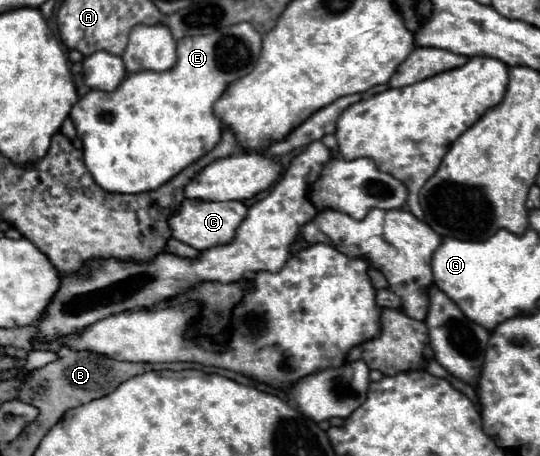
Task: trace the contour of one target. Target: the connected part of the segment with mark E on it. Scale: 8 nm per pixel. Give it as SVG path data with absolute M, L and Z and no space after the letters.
M241 22L241 24L229 26L225 30L219 30L215 34L205 34L205 36L199 36L199 38L181 38L179 44L177 44L177 64L175 64L175 68L171 68L167 72L135 72L135 74L127 74L127 78L121 82L121 86L117 90L113 90L113 92L91 90L83 98L79 98L79 102L71 110L71 120L73 120L75 128L77 128L77 136L83 142L85 166L89 168L95 182L99 186L103 186L103 190L107 190L107 192L121 192L121 194L139 194L139 192L155 190L155 188L163 186L165 182L169 182L173 176L177 176L181 170L185 170L189 164L199 160L203 154L213 150L213 146L221 138L221 122L213 114L213 104L219 100L219 96L225 92L225 88L231 82L243 78L245 74L249 74L255 68L255 62L259 58L259 50L261 50L261 34L249 22Z

